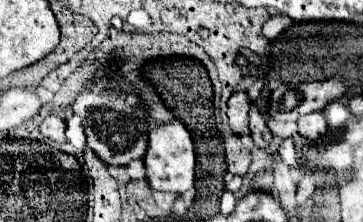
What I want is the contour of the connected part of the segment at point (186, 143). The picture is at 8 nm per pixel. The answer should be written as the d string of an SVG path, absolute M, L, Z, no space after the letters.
M172 118L166 122L158 122L156 128L148 130L148 148L144 154L144 166L146 166L146 180L152 190L184 194L188 188L192 188L196 178L196 154L192 136L182 120Z

